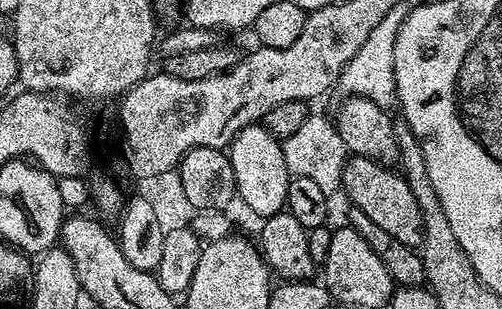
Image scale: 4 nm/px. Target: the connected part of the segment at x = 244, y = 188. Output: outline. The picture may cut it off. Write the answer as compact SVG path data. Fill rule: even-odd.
M262 123L250 124L245 130L241 130L236 136L235 141L229 146L231 165L233 166L233 178L235 179L235 190L238 199L243 200L243 204L258 218L266 218L284 211L287 207L287 187L292 175L287 172L285 157L282 153L282 143L269 130L263 128Z

